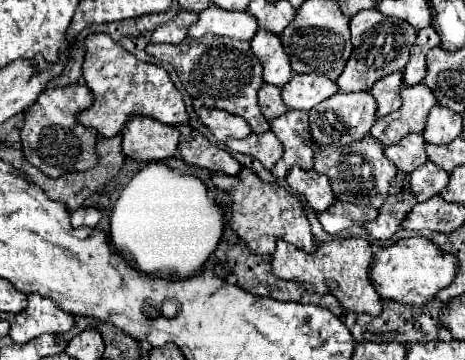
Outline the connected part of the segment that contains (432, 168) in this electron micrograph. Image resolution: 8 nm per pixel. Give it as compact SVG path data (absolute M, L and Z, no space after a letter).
M430 161L420 165L410 175L410 179L410 185L414 185L414 195L419 203L438 195L448 185L448 173Z

